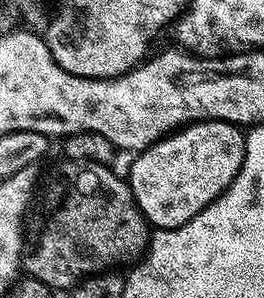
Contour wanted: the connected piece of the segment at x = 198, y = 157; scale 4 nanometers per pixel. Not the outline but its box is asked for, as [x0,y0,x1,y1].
[127,120,246,230]

